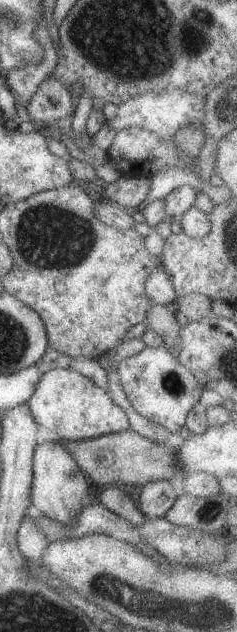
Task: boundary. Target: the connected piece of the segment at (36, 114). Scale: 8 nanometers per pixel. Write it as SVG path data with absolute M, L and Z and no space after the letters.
M49 78L38 84L36 92L32 94L32 98L27 103L25 106L27 114L37 126L52 122L56 117L70 117L75 109L68 89Z

